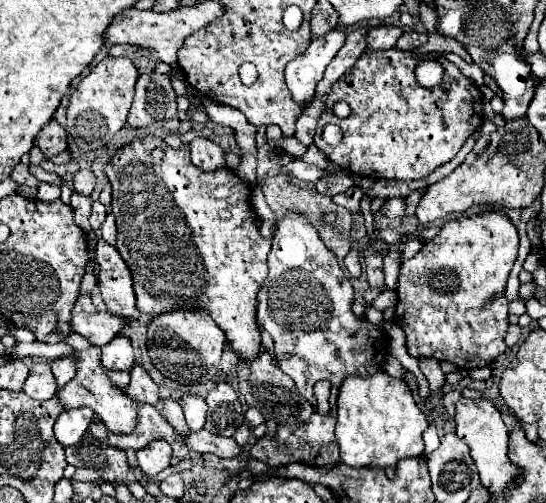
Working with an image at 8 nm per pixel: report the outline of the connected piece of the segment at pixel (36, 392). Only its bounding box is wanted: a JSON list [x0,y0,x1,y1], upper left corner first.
[22,364,56,400]

